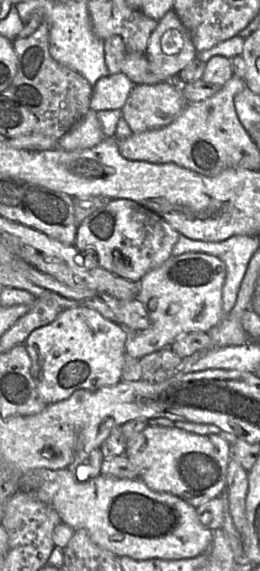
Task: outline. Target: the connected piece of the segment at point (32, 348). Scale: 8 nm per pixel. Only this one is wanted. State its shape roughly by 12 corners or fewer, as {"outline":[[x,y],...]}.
{"outline":[[63,310],[25,346],[48,405],[120,382],[127,329]]}

